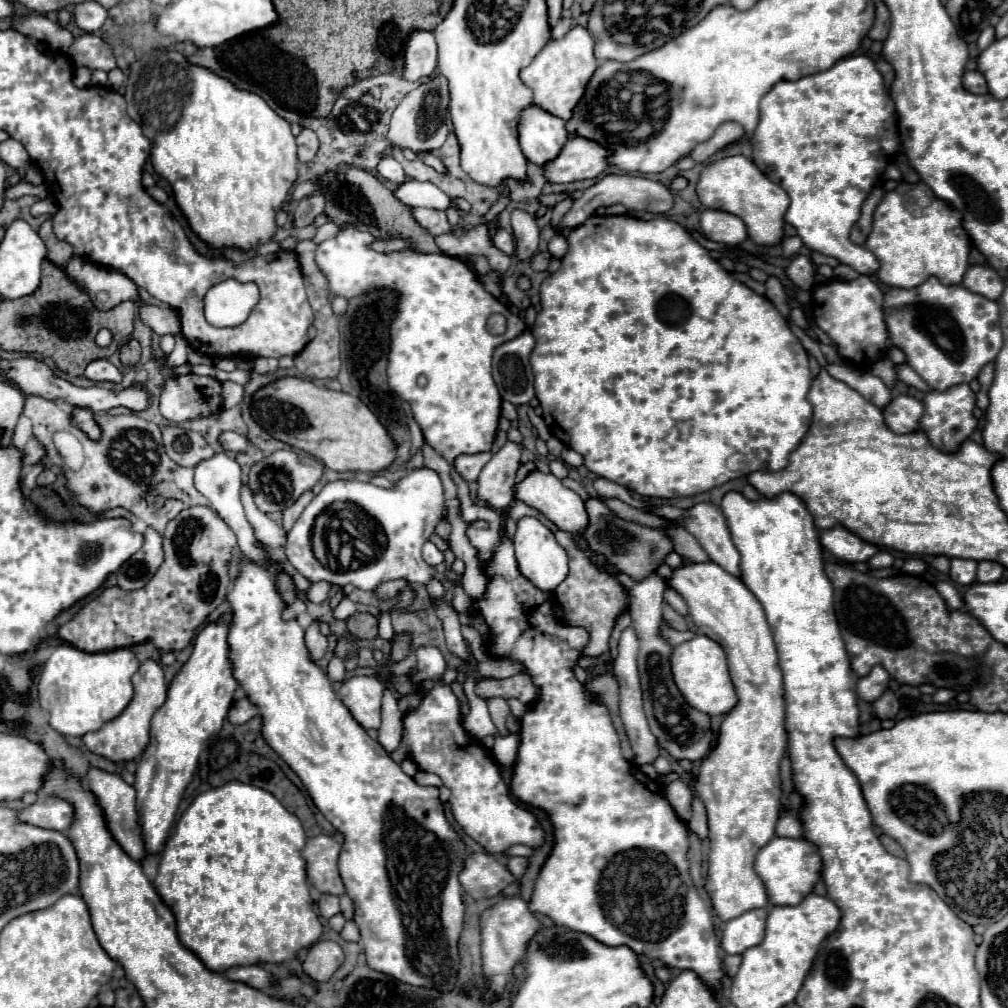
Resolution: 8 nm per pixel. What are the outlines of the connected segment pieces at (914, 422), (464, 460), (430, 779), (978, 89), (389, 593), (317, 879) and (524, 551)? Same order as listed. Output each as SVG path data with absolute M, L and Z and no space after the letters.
M900 394L884 408L884 420L896 434L908 434L920 428L922 402L914 396Z
M482 452L482 454L472 454L472 456L458 456L456 458L456 470L468 480L476 482L482 466L492 458L492 452Z
M418 770L416 772L416 776L414 776L414 780L418 782L418 784L422 784L422 786L442 786L442 778L438 778L436 774L430 774L430 772L424 772L424 770Z
M970 70L964 74L964 88L972 94L988 94L986 78L978 70Z
M392 580L392 582L382 582L378 588L376 588L376 596L378 598L392 598L406 582L404 580Z
M320 834L306 842L302 850L302 856L306 860L306 874L318 892L336 896L344 894L344 884L338 874L338 854L340 844L332 836Z
M524 516L518 520L518 528L514 534L514 550L520 572L536 584L540 590L554 590L568 574L568 554L566 550L556 542L550 528L546 528L538 518Z

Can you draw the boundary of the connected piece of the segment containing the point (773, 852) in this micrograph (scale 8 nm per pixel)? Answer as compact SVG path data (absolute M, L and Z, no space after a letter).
M772 838L756 856L754 870L764 880L770 904L774 906L794 906L806 898L822 876L822 856L818 846L806 838Z

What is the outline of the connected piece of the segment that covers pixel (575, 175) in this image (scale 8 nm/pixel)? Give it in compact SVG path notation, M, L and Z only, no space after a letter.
M570 138L560 156L544 166L544 174L550 182L574 182L600 176L610 162L606 162L606 150L586 138Z

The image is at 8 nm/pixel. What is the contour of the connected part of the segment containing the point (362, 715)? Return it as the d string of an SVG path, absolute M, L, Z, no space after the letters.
M356 676L338 686L338 698L362 728L380 728L380 702L384 684L376 676Z

